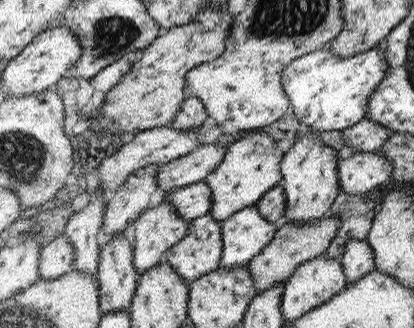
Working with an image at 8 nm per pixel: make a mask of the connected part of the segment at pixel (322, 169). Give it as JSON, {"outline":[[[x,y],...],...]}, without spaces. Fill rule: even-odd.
{"outline":[[[302,128],[296,143],[282,158],[282,181],[277,186],[280,185],[285,190],[286,212],[281,222],[309,223],[326,216],[338,193],[342,191],[341,184],[338,183],[336,149],[320,140],[321,133],[316,129]]]}

